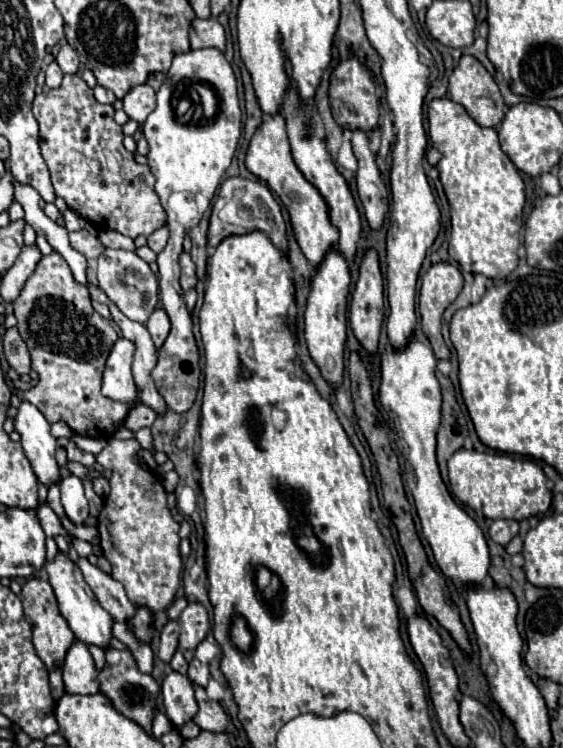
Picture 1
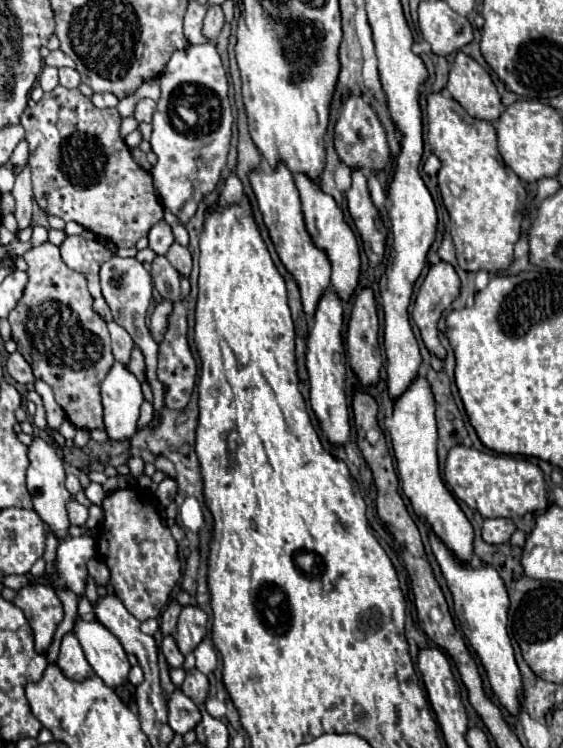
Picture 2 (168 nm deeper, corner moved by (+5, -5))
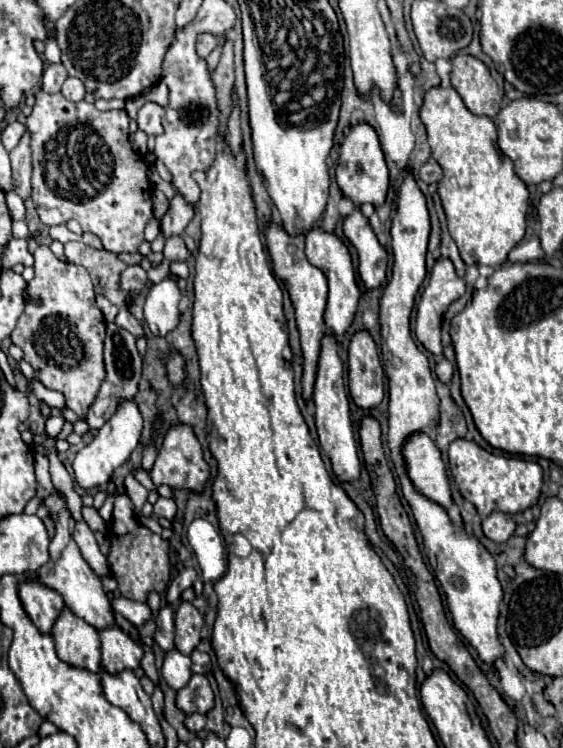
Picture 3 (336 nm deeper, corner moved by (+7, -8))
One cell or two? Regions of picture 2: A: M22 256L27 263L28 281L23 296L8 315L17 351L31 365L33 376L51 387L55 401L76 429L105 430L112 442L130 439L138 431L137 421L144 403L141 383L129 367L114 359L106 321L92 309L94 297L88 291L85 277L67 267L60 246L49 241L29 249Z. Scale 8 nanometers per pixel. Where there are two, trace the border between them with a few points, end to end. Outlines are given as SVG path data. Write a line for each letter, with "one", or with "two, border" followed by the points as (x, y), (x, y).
A: two, border (116, 360), (99, 384), (104, 429)

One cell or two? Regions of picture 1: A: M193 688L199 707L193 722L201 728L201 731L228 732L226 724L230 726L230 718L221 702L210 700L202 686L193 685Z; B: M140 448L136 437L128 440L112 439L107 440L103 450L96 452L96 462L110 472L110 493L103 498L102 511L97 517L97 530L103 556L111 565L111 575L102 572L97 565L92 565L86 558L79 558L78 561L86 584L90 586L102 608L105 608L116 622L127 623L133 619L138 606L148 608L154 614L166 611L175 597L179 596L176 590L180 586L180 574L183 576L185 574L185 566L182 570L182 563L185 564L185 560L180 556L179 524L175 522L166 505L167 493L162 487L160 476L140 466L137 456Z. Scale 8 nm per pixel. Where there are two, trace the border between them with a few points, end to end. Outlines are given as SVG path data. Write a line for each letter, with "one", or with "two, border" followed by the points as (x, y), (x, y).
A: one
B: two, border (110, 575), (125, 589), (127, 597), (136, 607)

